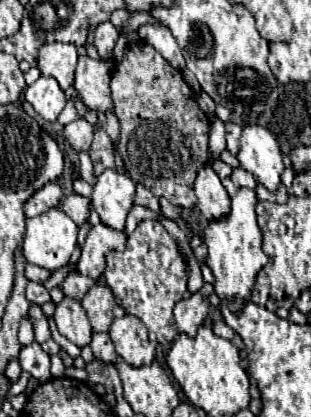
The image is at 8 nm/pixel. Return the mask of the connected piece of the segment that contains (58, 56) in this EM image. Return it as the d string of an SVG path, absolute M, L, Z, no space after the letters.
M61 42L43 44L37 62L41 74L55 78L63 90L73 86L77 68L77 50L73 44L61 44Z

